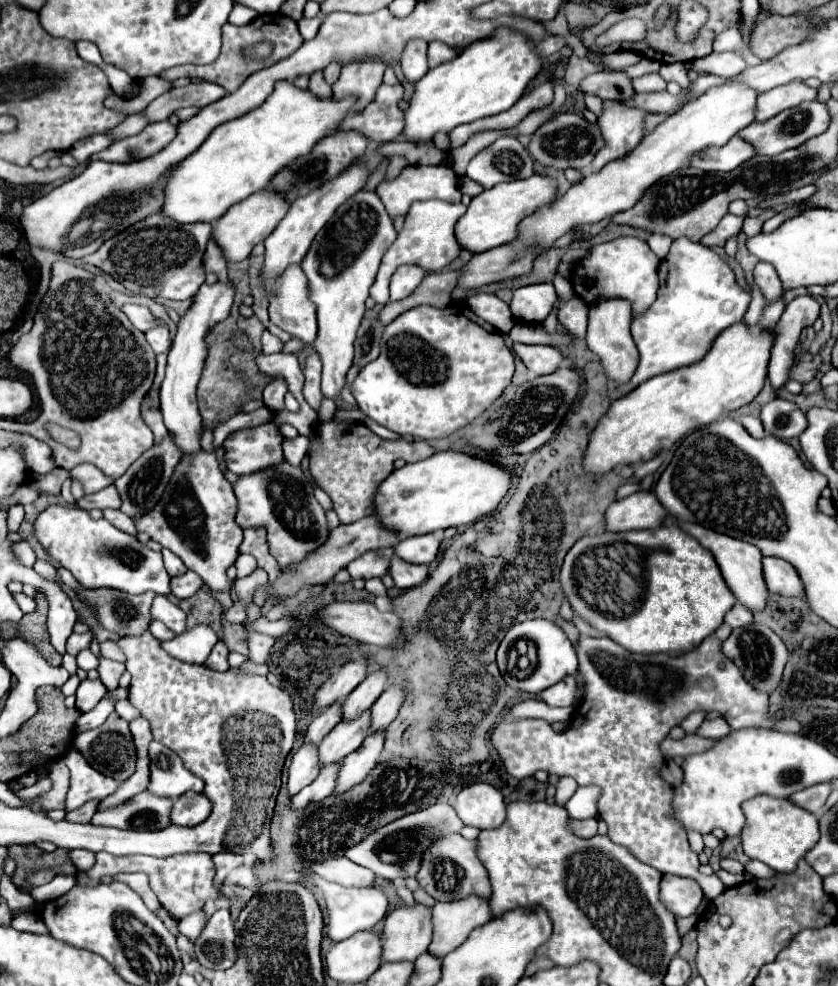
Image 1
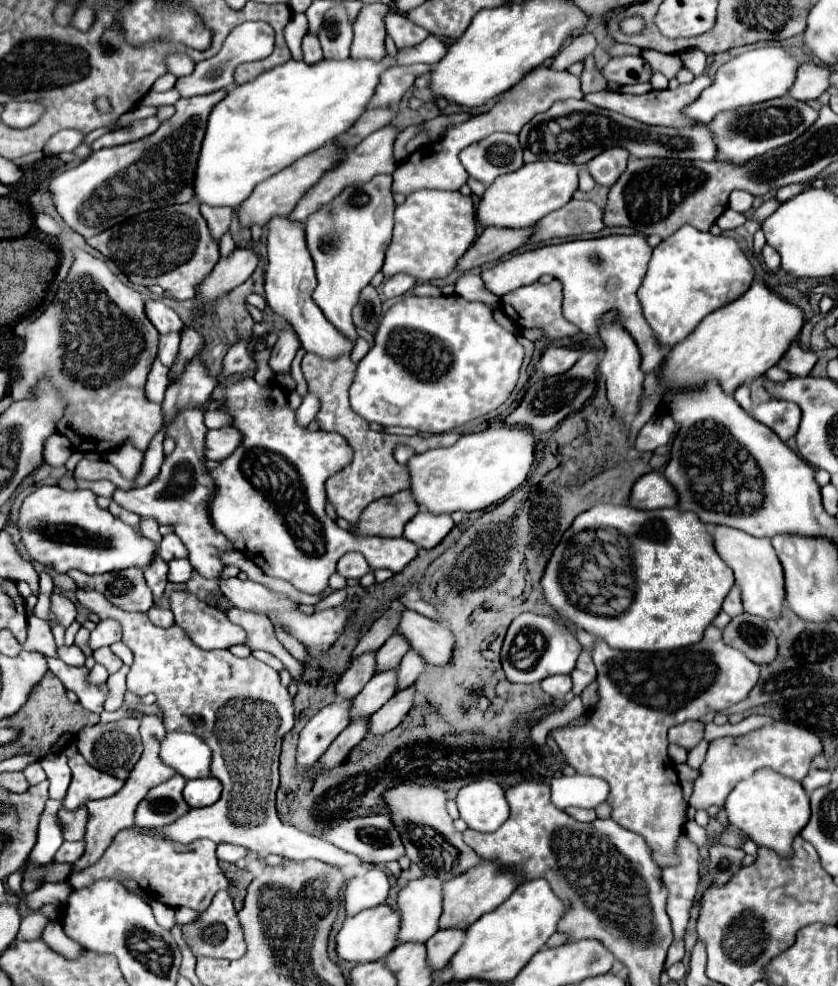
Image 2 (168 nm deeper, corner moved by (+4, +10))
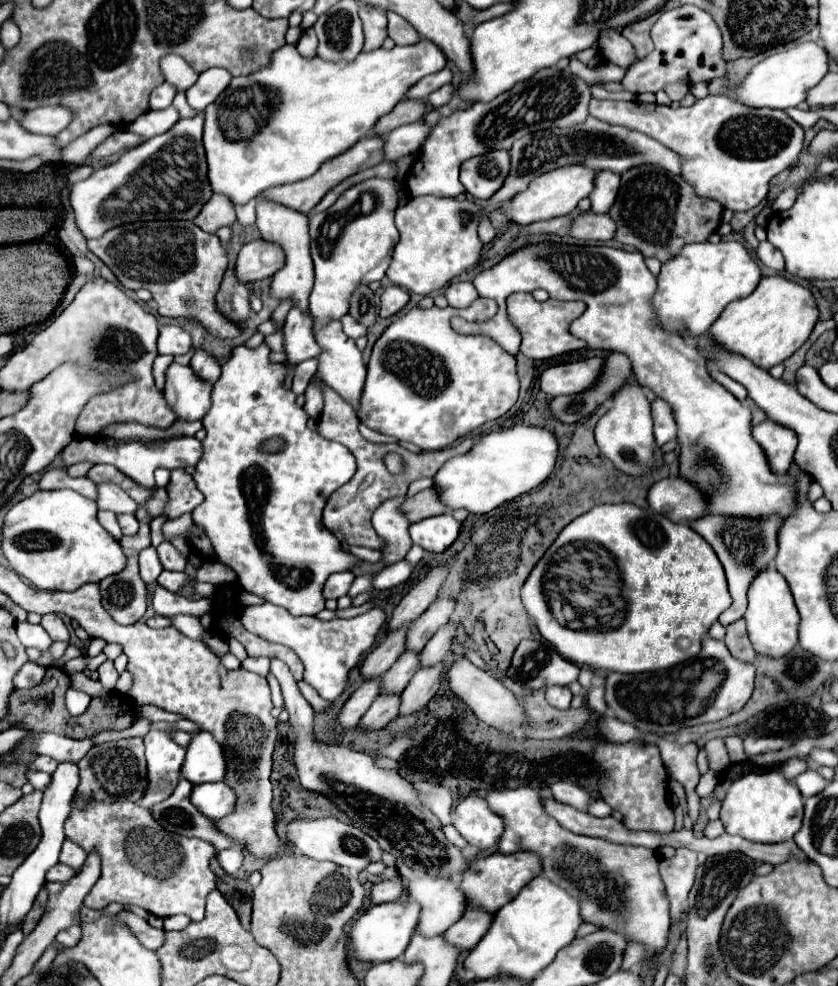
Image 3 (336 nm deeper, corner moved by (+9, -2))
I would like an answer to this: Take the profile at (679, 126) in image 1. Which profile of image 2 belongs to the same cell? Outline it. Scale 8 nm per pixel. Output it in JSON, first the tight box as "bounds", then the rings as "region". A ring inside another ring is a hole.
{"bounds":[682,46,800,124],"region":[[[780,46],[748,50],[732,58],[724,66],[720,66],[712,84],[698,96],[698,100],[694,100],[694,104],[688,104],[682,110],[682,114],[696,124],[710,124],[720,112],[732,112],[742,106],[750,106],[750,104],[758,104],[764,100],[784,96],[786,90],[794,82],[794,72],[798,66],[800,64]]]}

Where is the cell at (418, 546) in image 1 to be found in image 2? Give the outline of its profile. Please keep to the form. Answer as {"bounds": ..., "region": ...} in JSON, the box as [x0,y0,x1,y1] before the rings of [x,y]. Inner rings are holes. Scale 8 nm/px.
{"bounds":[404,512,454,548],"region":[[[418,512],[406,526],[404,526],[404,538],[414,542],[420,548],[434,548],[454,526],[450,514],[428,514]]]}

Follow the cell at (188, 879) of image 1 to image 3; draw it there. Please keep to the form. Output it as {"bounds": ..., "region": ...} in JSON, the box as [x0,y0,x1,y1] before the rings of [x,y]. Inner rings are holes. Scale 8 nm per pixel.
{"bounds":[65,800,215,922],"region":[[[119,800],[113,804],[89,804],[85,810],[73,804],[73,812],[65,822],[65,834],[75,844],[81,844],[85,852],[97,852],[101,856],[101,876],[85,898],[87,908],[101,910],[107,902],[119,904],[135,904],[151,912],[159,918],[169,918],[175,914],[185,914],[191,922],[199,922],[205,916],[205,898],[211,890],[215,890],[215,874],[209,868],[209,858],[215,856],[215,848],[197,838],[173,836],[173,832],[165,832],[157,820],[153,820],[151,808],[141,808],[139,804]]]}

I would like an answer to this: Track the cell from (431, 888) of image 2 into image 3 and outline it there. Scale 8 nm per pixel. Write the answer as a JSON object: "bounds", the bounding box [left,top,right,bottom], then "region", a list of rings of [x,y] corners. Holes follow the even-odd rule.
{"bounds":[409,876,467,936],"region":[[[419,876],[409,880],[409,898],[421,904],[421,918],[417,924],[417,932],[423,936],[437,936],[445,932],[449,926],[453,926],[457,920],[461,920],[463,912],[467,910],[465,894],[459,892],[459,884],[453,878],[443,876]]]}

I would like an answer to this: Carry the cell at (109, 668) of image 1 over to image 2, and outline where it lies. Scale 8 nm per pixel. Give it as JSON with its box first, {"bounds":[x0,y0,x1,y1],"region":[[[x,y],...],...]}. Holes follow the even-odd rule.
{"bounds":[92,648,122,674],"region":[[[98,648],[92,656],[94,656],[94,660],[96,660],[98,664],[102,664],[110,674],[114,674],[114,672],[118,672],[118,670],[122,668],[122,660],[120,660],[110,648]]]}

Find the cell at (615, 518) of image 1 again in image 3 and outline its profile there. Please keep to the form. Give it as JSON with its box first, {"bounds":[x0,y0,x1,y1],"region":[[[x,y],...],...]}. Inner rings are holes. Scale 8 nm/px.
{"bounds":[649,476,705,522],"region":[[[681,476],[663,478],[649,490],[649,506],[653,512],[665,514],[673,522],[689,522],[705,516],[705,496],[691,480]]]}

